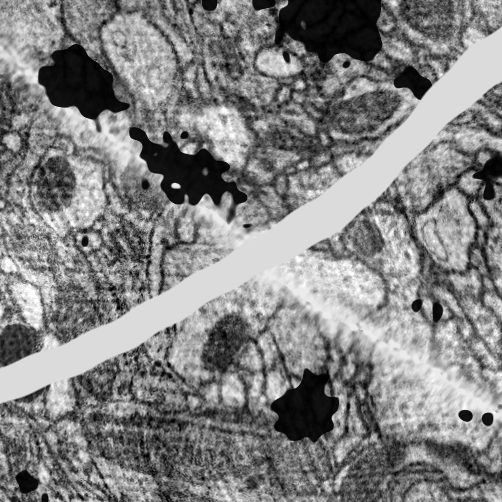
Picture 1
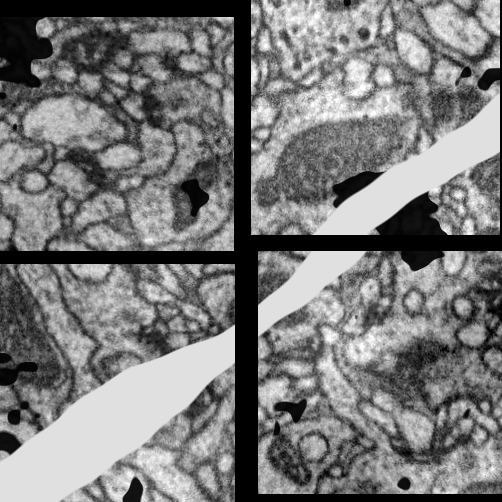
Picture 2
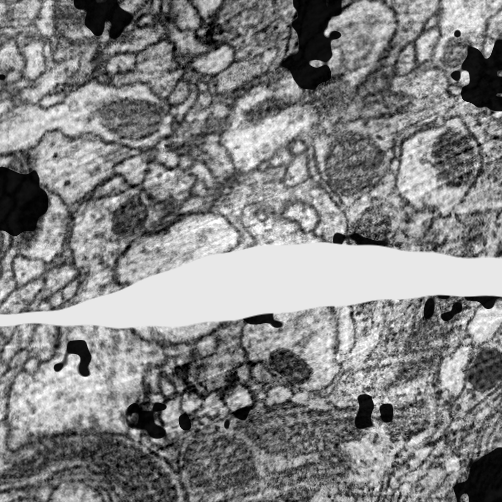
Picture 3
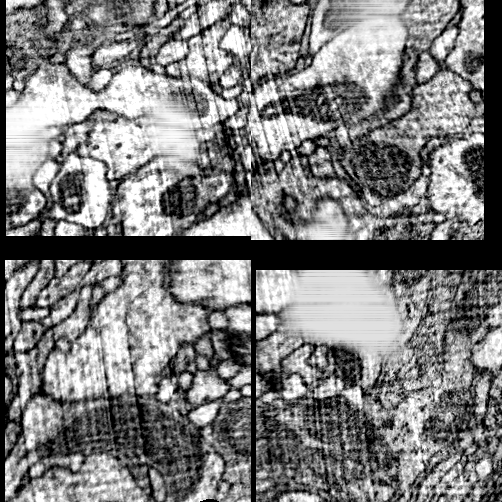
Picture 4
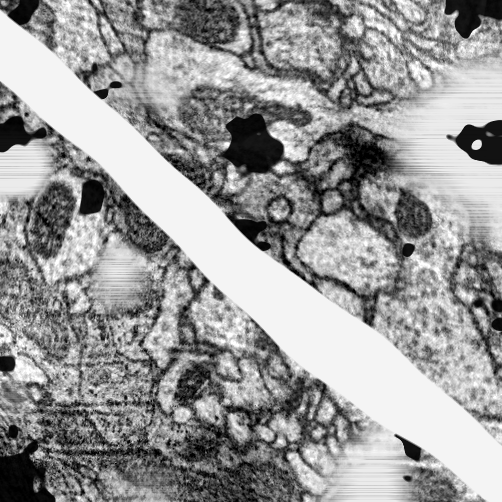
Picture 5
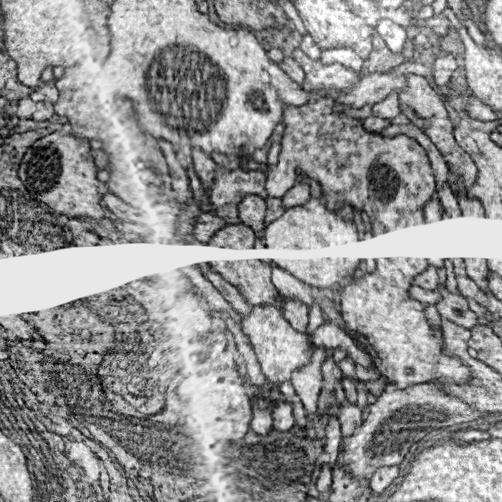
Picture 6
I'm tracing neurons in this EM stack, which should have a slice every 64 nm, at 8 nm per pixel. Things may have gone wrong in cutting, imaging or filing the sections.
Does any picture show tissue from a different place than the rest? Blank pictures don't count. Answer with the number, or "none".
2

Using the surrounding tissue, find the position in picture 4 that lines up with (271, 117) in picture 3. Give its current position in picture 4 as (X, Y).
(288, 113)

